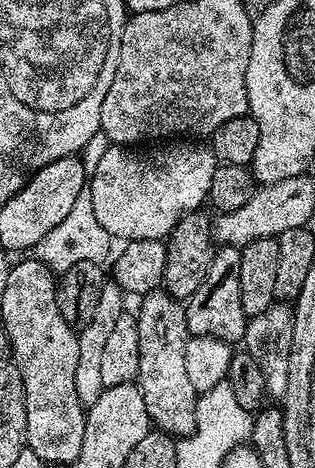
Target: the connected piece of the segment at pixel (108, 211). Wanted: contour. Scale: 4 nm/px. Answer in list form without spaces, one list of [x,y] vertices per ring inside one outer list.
[[[171,141],[150,149],[132,149],[127,145],[108,146],[107,152],[93,164],[89,175],[89,198],[93,201],[93,213],[107,234],[122,241],[163,239],[171,234],[181,216],[200,210],[208,202],[209,185],[213,181],[217,160],[210,146],[203,144],[202,147],[199,143],[202,142]]]

